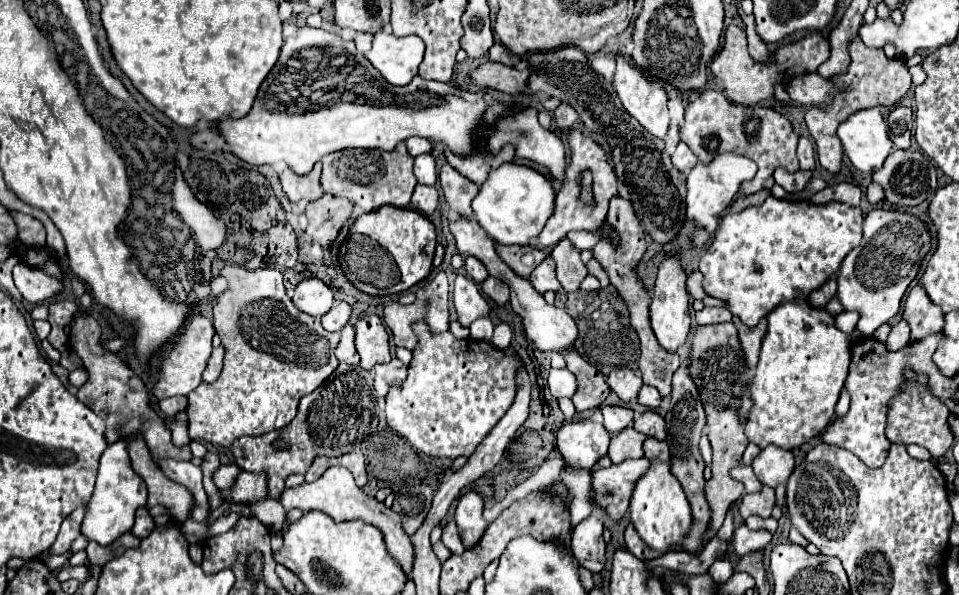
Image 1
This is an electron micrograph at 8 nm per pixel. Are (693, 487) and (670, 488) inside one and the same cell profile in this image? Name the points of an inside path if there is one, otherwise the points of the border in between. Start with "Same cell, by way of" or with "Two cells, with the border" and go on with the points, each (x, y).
Two cells, with the border (671, 464), (672, 475), (680, 482), (690, 502), (693, 517), (693, 526), (690, 527), (688, 534), (682, 539), (680, 545)

